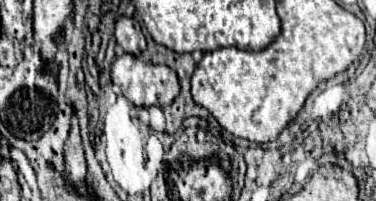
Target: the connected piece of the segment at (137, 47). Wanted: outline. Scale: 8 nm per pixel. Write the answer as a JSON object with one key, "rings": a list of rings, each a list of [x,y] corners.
{"rings":[[[120,16],[115,23],[114,36],[124,52],[141,55],[147,48],[146,38],[139,23],[134,18]]]}

